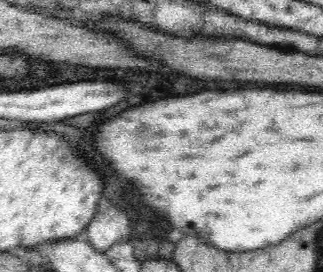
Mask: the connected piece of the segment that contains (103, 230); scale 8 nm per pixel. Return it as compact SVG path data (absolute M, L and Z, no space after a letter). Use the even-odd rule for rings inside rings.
M110 207L110 211L102 217L94 217L86 227L84 235L89 245L102 254L112 245L121 242L130 233L130 219L122 209Z

